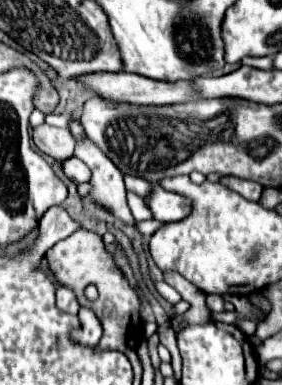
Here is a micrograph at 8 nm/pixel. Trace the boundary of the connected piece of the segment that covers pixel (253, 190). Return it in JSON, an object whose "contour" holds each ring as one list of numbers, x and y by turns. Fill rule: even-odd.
{"contour":[[223,176,221,184,231,188,233,192,239,192,243,198,255,200,255,202,261,198,261,192,263,192,261,184,255,184,253,180,241,180,241,178,235,178,235,176]]}

